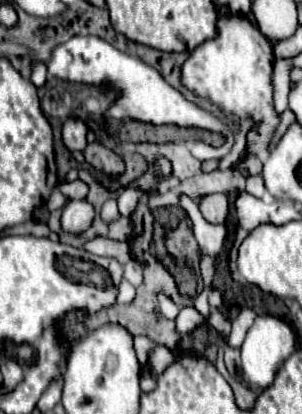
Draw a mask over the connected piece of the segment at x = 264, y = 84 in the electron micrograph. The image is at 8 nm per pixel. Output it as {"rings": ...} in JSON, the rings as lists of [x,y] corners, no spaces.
{"rings":[[[219,17],[219,35],[201,43],[191,51],[191,57],[183,65],[183,83],[195,91],[199,97],[211,99],[225,113],[231,113],[237,119],[251,115],[255,127],[247,135],[249,153],[267,151],[267,145],[279,125],[279,117],[273,109],[273,47],[269,39],[257,31],[245,17]]]}

